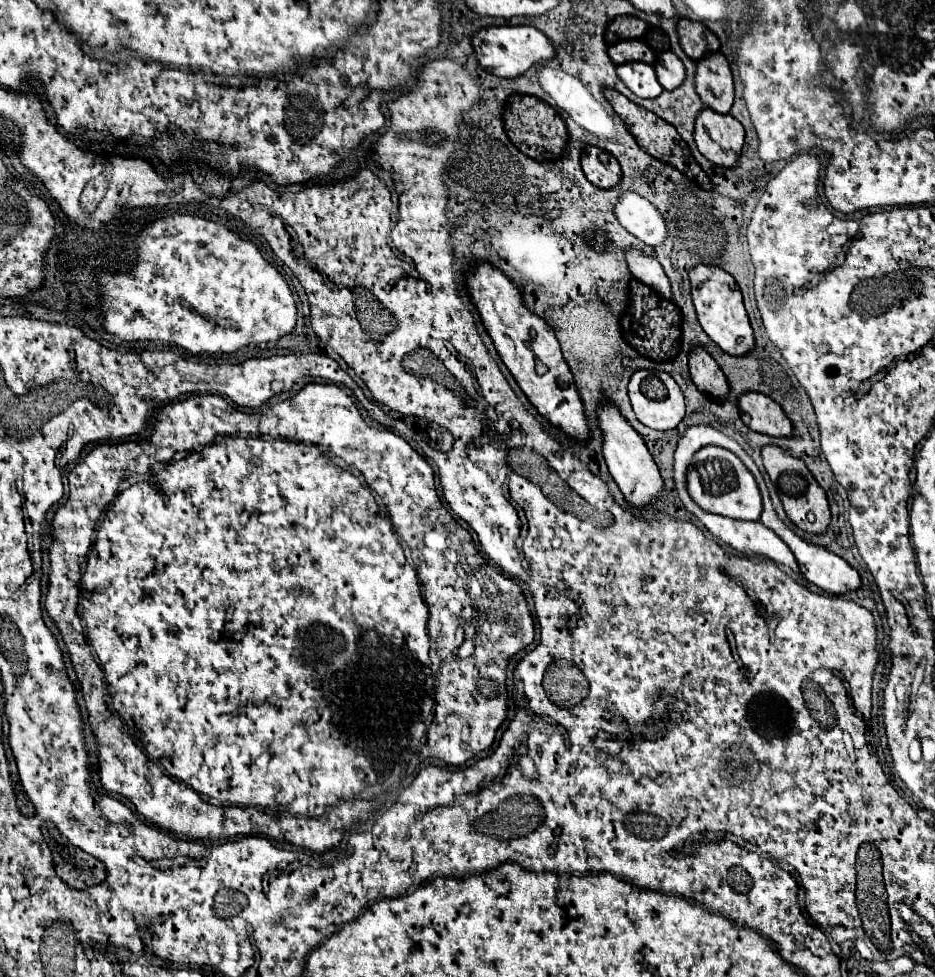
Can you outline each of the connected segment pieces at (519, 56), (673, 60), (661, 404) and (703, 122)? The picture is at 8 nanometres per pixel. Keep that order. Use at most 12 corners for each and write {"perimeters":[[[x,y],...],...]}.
{"perimeters":[[[489,26],[471,36],[481,68],[515,78],[555,58],[533,26]],[[671,50],[657,54],[653,68],[665,90],[685,80],[683,62]],[[635,370],[629,400],[639,422],[671,430],[685,416],[667,372]],[[703,108],[693,140],[717,166],[739,158],[745,130],[731,114]]]}

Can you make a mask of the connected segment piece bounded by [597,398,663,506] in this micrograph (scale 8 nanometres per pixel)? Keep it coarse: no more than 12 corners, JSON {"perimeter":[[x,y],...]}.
{"perimeter":[[601,400],[603,458],[625,500],[645,506],[663,478],[639,432]]}

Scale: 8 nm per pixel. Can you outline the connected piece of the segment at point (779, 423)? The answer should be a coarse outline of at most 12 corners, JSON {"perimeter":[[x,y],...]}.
{"perimeter":[[745,392],[741,420],[755,432],[791,436],[791,422],[769,396]]}

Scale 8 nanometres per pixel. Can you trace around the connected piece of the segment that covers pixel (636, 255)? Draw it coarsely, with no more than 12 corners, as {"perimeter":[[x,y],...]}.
{"perimeter":[[623,248],[629,272],[671,298],[661,264],[641,250]]}

